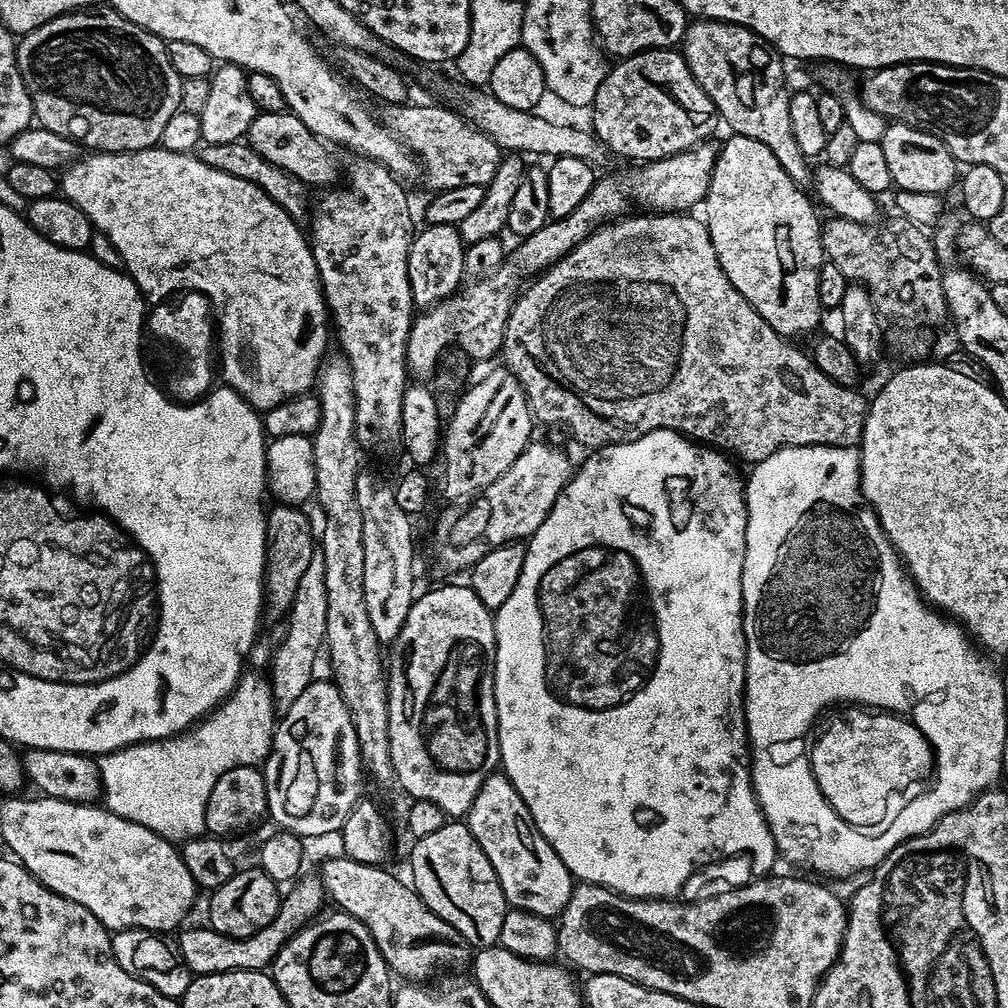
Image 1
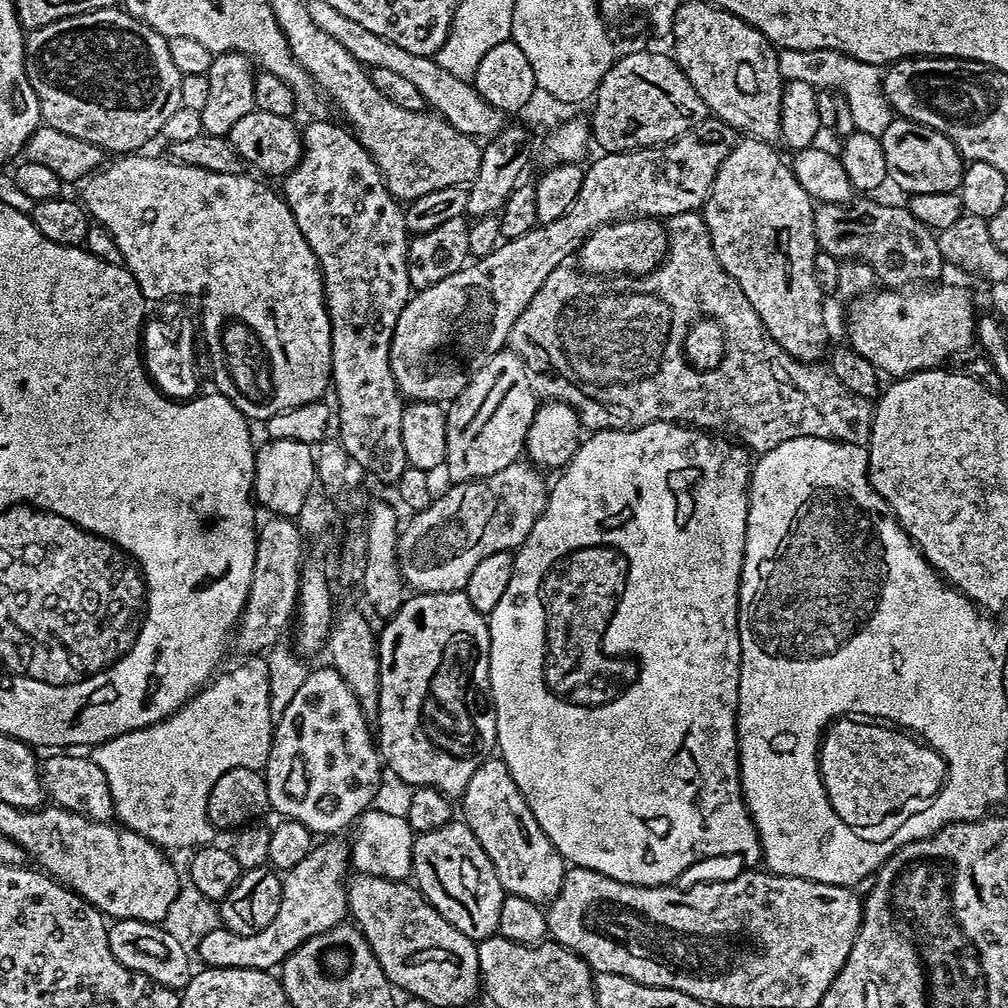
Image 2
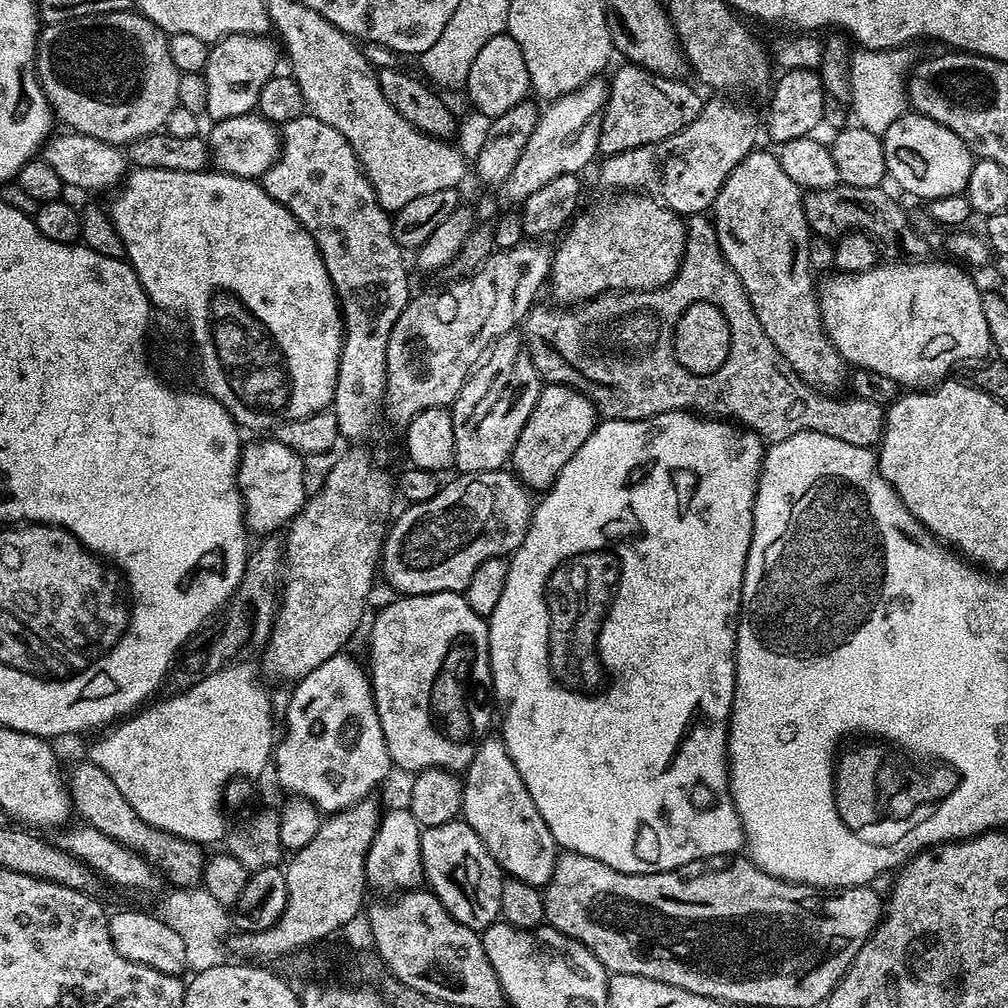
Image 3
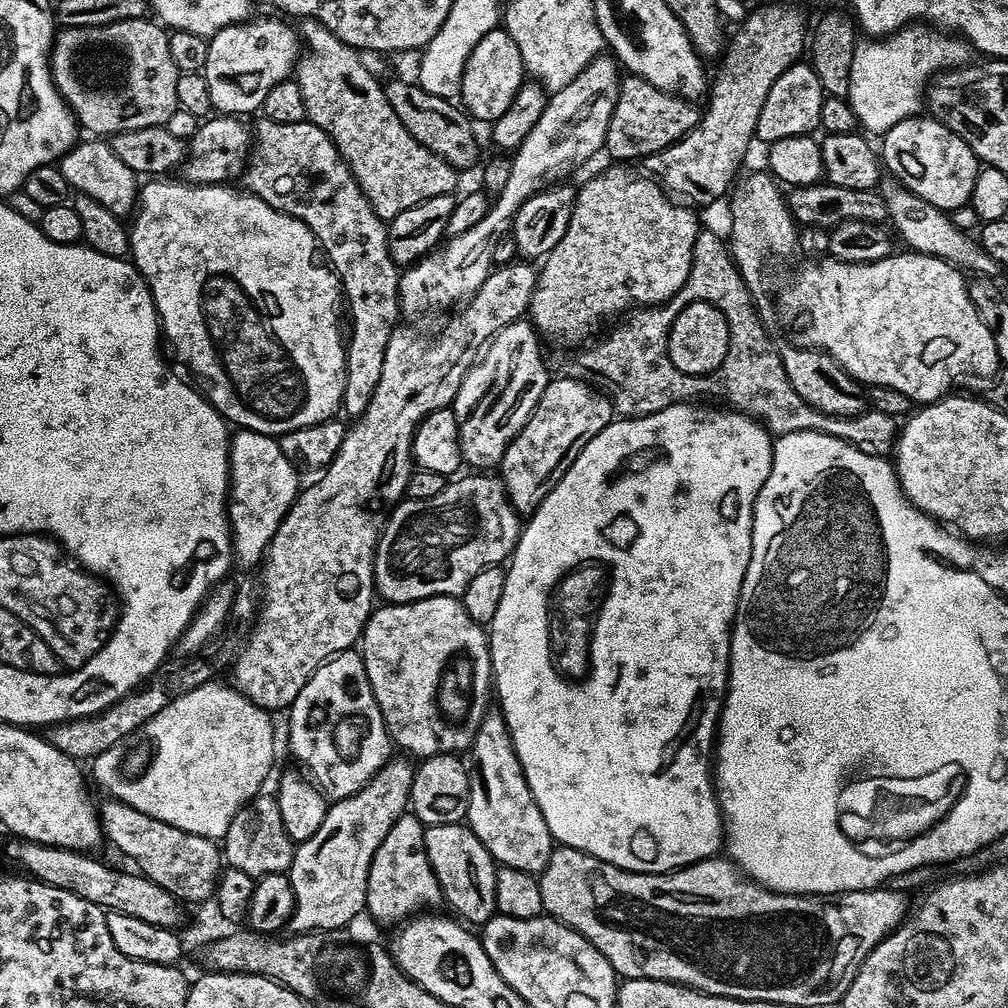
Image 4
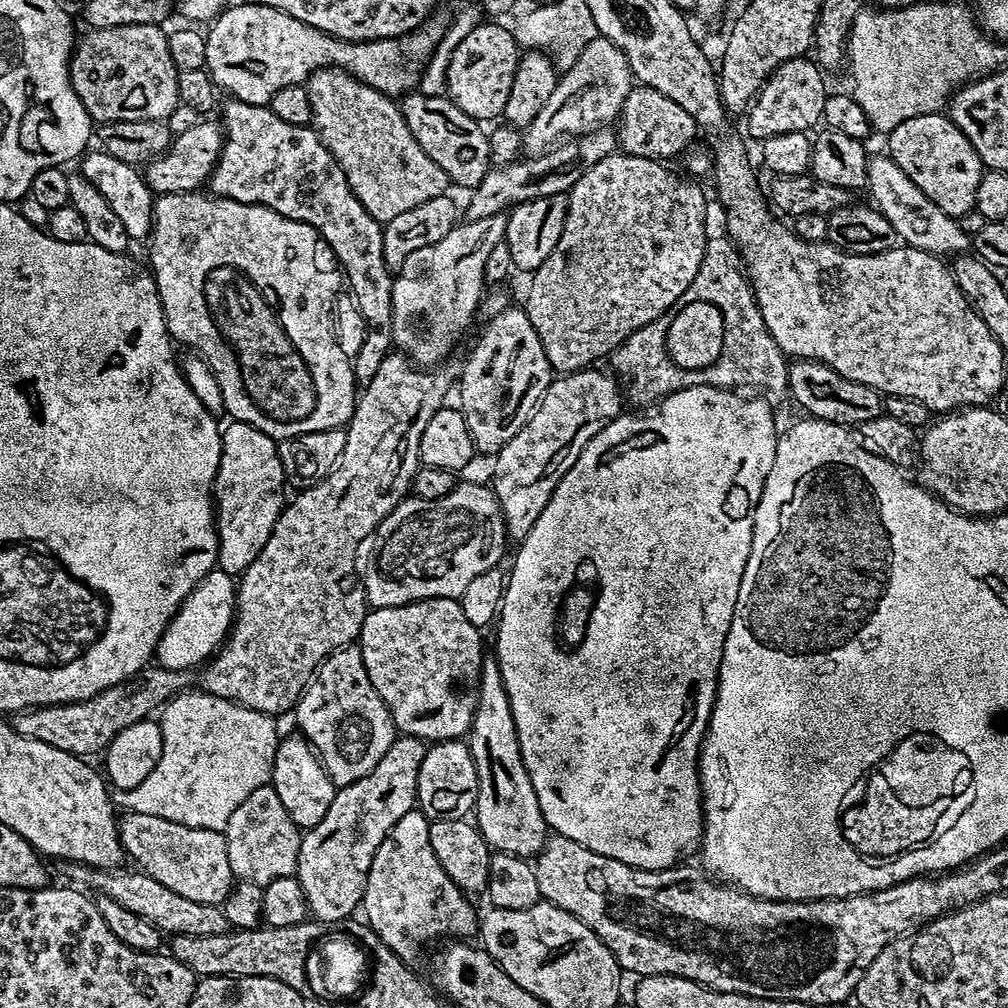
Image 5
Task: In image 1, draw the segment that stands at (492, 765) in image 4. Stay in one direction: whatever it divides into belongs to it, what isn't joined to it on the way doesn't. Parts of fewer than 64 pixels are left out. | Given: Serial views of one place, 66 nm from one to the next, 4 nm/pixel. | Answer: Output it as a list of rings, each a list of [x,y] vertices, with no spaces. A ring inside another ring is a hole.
[[[493,774],[482,782],[466,823],[486,858],[490,858],[490,866],[494,866],[494,874],[498,874],[509,909],[547,918],[559,917],[566,902],[570,902],[574,877],[570,870],[566,870],[562,858],[558,858],[554,846],[550,846],[550,842],[546,842],[544,835],[536,829],[531,808],[522,802],[518,790],[514,790],[507,776]]]

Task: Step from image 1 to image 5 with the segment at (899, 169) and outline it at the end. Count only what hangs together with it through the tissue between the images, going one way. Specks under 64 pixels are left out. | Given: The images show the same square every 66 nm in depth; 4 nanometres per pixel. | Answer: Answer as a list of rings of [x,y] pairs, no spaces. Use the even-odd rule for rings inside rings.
[[[931,112],[910,118],[887,133],[886,140],[887,155],[898,162],[906,174],[910,174],[910,182],[914,182],[914,186],[918,186],[918,190],[934,202],[934,206],[957,218],[975,209],[978,182],[986,169],[966,134],[962,134],[962,130],[958,130],[956,123],[947,115]]]

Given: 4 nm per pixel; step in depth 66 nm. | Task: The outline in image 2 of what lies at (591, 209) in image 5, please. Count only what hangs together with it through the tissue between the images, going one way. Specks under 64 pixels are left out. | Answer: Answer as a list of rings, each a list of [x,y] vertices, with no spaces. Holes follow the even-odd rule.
[[[625,218],[603,224],[584,239],[578,253],[579,267],[588,274],[647,276],[664,263],[668,254],[668,230],[656,218]]]

